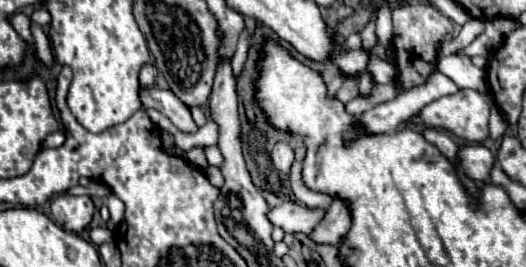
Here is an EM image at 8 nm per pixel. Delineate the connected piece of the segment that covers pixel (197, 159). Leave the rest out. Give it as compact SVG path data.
M192 148L190 152L186 152L184 158L190 162L190 166L194 166L194 168L200 170L200 172L204 172L204 170L208 168L208 162L206 162L206 158L204 158L204 150L202 150L202 148Z

